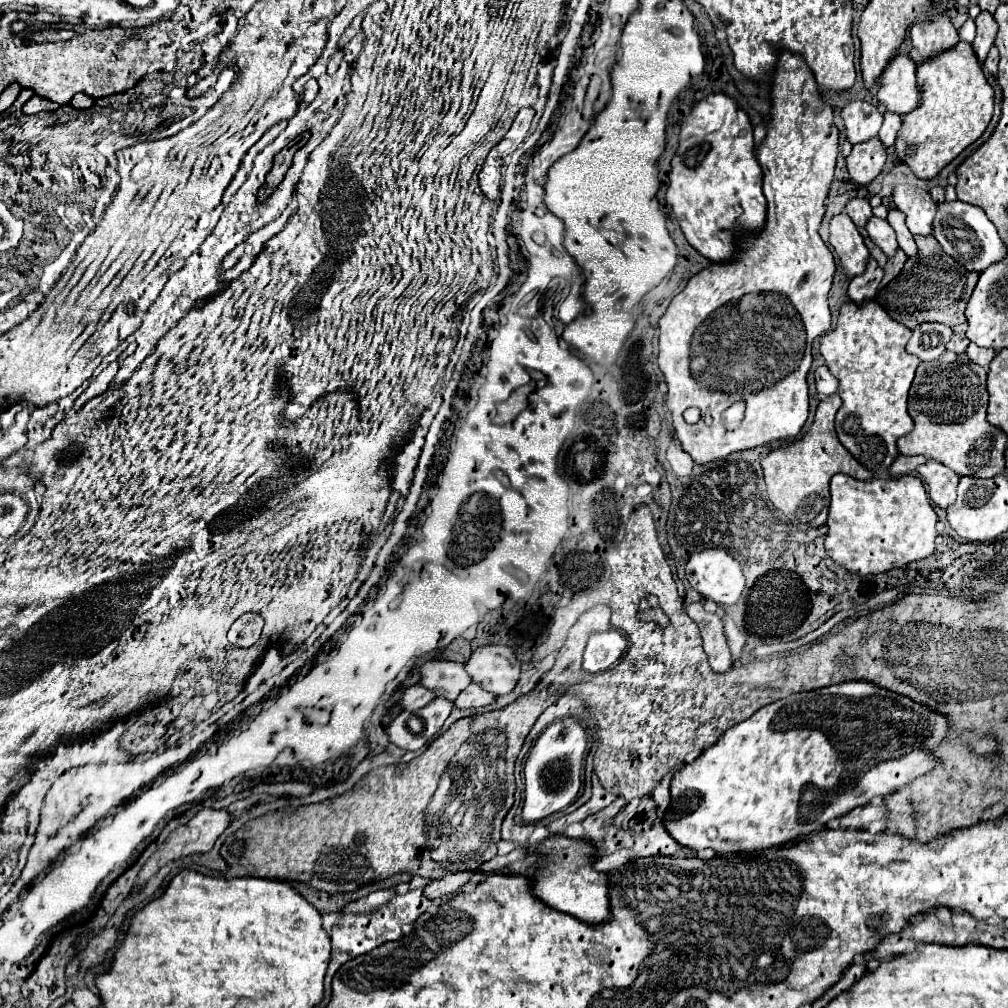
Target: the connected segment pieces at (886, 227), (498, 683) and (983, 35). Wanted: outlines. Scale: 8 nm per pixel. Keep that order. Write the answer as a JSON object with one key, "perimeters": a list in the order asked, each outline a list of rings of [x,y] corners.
{"perimeters":[[[[871,217],[865,229],[867,229],[871,241],[873,241],[887,257],[893,257],[893,255],[895,255],[895,251],[899,249],[899,245],[897,245],[893,227],[891,227],[887,221],[877,219],[877,217]]],[[[507,645],[479,647],[465,665],[475,683],[495,695],[507,695],[519,681],[521,663]]],[[[981,11],[977,17],[975,17],[975,25],[977,25],[977,37],[973,41],[973,49],[977,53],[977,59],[983,63],[993,41],[995,41],[995,33],[997,33],[997,23],[993,19],[991,13],[987,11]]]]}

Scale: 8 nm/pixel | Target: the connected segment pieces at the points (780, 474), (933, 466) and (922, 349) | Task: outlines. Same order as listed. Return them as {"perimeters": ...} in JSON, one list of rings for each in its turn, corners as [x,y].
{"perimeters":[[[[837,393],[823,399],[815,411],[815,419],[809,431],[801,435],[797,441],[789,445],[781,445],[779,449],[771,451],[761,461],[769,499],[801,531],[825,525],[827,511],[829,511],[829,481],[835,473],[845,473],[861,481],[871,479],[871,473],[859,461],[855,463],[855,457],[845,447],[841,447],[837,439],[833,421],[839,407],[841,407],[841,397]]],[[[927,461],[917,469],[919,477],[927,485],[927,495],[933,505],[947,509],[949,505],[955,503],[957,499],[957,483],[959,475],[951,471],[949,467],[937,463],[937,461]]],[[[921,323],[913,329],[913,335],[907,343],[907,353],[917,355],[921,361],[933,361],[943,351],[951,339],[951,327],[941,323]]]]}

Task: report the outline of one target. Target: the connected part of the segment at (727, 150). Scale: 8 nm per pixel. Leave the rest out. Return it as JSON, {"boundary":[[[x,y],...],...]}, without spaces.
{"boundary":[[[711,93],[697,101],[687,117],[681,119],[679,131],[679,149],[671,159],[671,173],[669,173],[669,189],[667,189],[667,203],[673,209],[679,227],[689,241],[703,257],[709,261],[729,261],[735,255],[735,241],[733,231],[751,231],[757,233],[763,229],[767,201],[761,189],[763,171],[755,157],[755,141],[753,141],[753,127],[745,111],[737,107],[733,99],[723,93]]]}

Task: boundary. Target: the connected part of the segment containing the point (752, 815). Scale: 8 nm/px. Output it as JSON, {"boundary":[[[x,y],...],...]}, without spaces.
{"boundary":[[[849,681],[849,683],[831,685],[831,687],[825,687],[819,691],[811,691],[811,693],[795,693],[781,701],[765,705],[747,721],[731,727],[717,739],[715,745],[711,745],[707,751],[703,751],[693,763],[687,763],[679,771],[675,771],[675,775],[671,779],[671,803],[665,811],[663,825],[665,825],[667,833],[681,847],[689,847],[693,851],[709,847],[717,853],[739,853],[739,851],[757,851],[757,849],[769,849],[775,845],[783,845],[801,835],[819,831],[819,829],[823,829],[823,825],[829,819],[841,817],[841,815],[853,811],[855,807],[867,805],[867,803],[871,803],[873,797],[885,797],[885,795],[893,793],[895,789],[907,785],[915,777],[929,773],[937,765],[937,759],[931,755],[931,749],[941,741],[941,735],[945,735],[945,731],[947,731],[947,723],[945,723],[943,715],[937,715],[935,711],[929,711],[927,707],[921,707],[919,703],[905,699],[903,695],[885,691],[881,687],[873,687],[873,683]]]}

